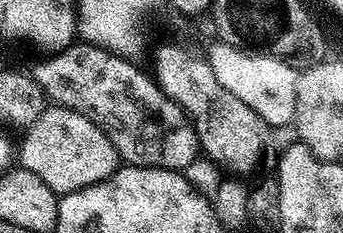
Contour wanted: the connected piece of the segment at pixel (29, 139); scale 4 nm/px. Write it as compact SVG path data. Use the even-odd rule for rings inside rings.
M46 105L42 114L24 131L20 169L35 172L58 196L107 180L119 168L115 144L87 116L71 108Z

